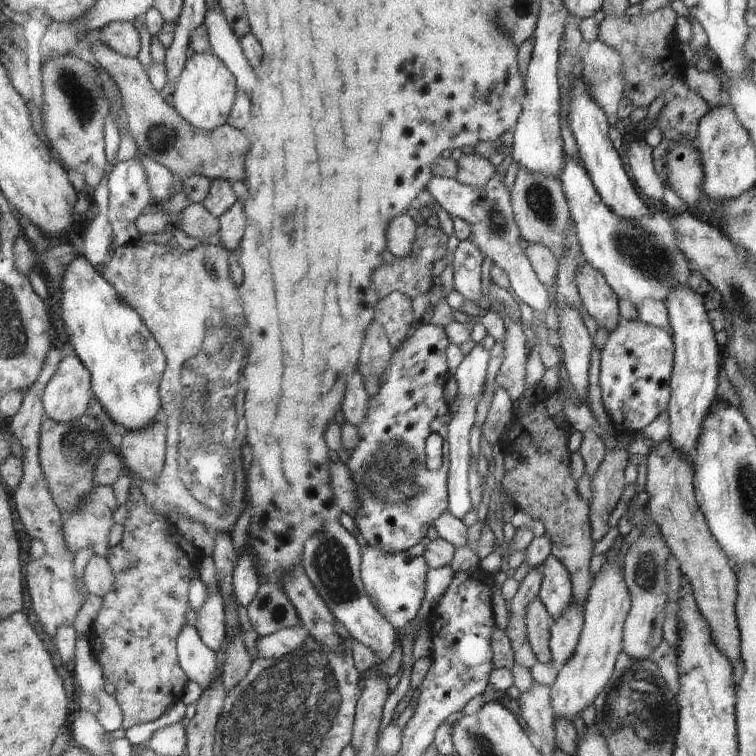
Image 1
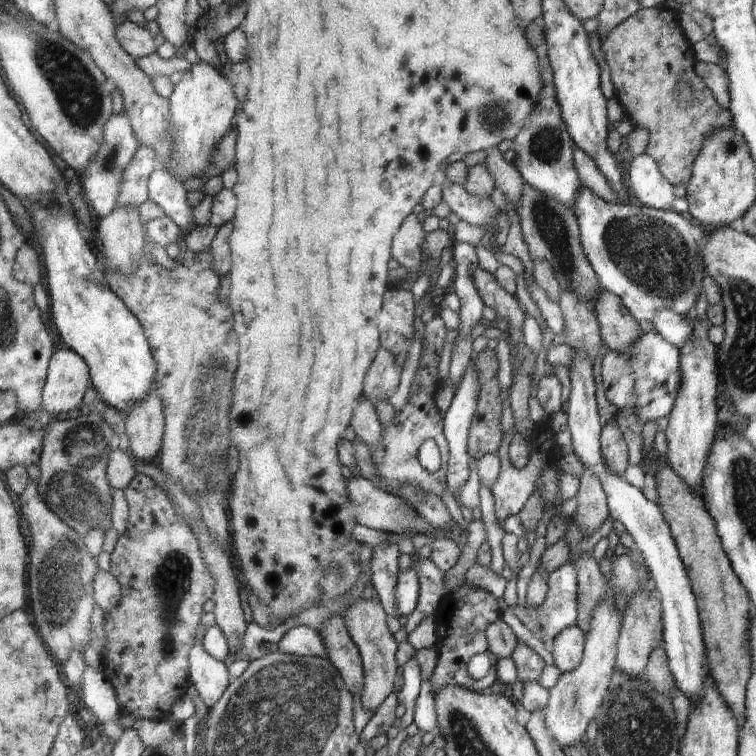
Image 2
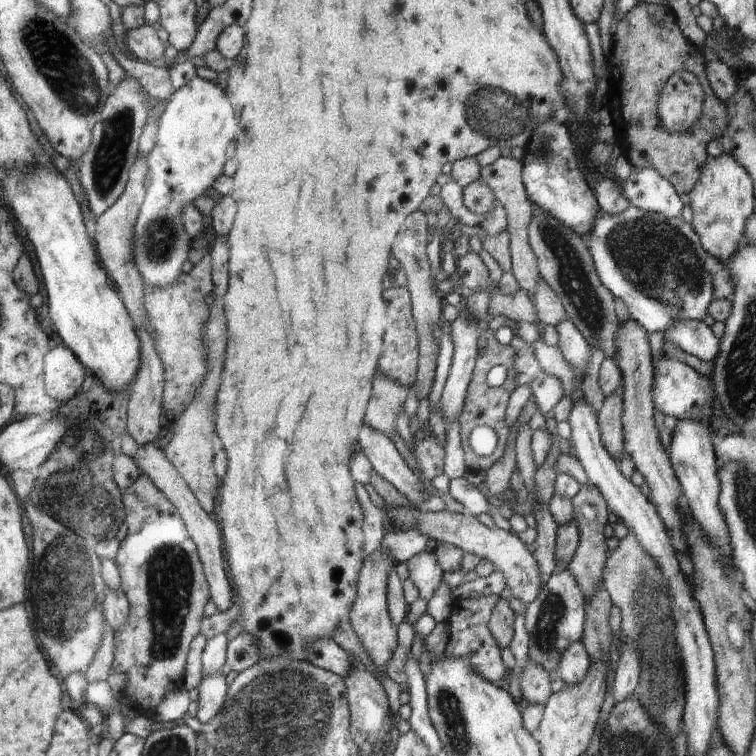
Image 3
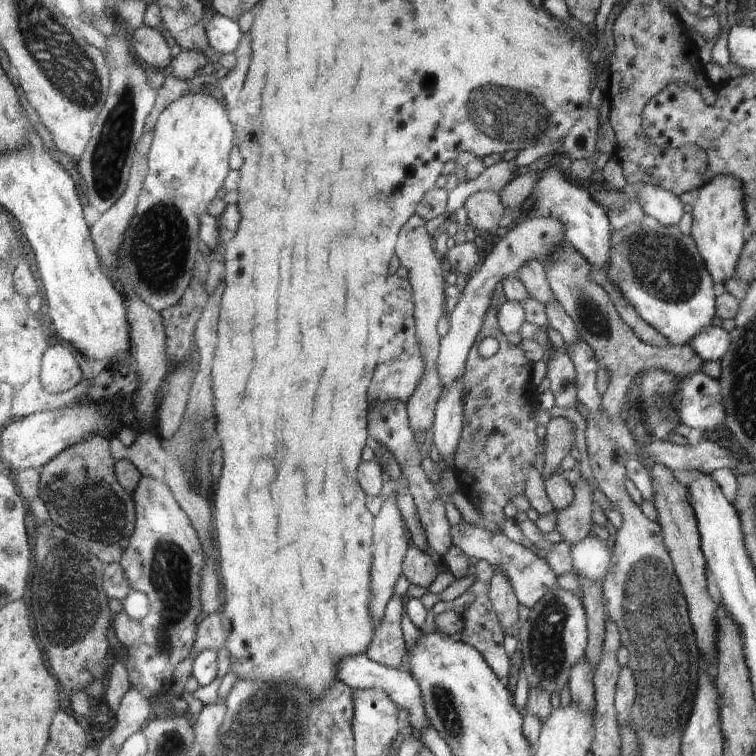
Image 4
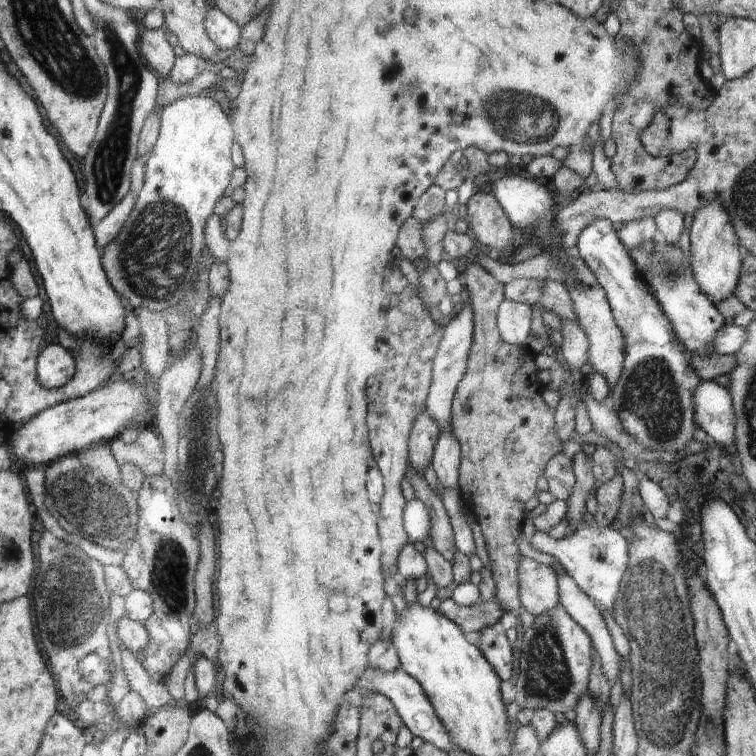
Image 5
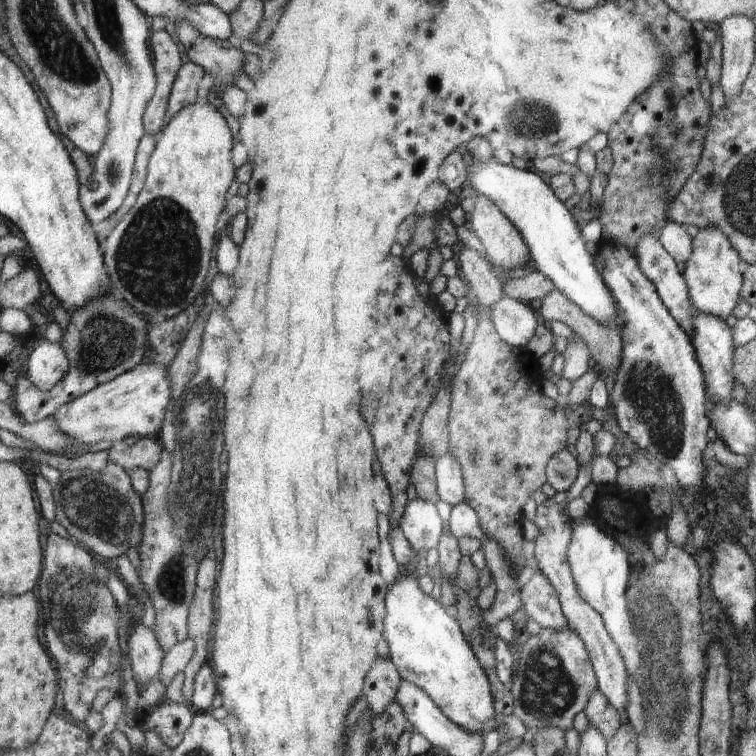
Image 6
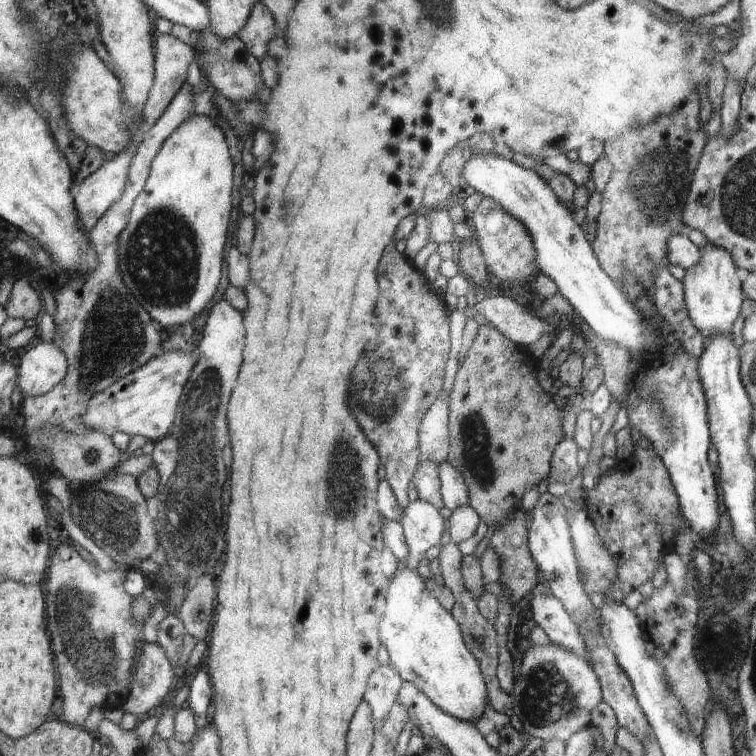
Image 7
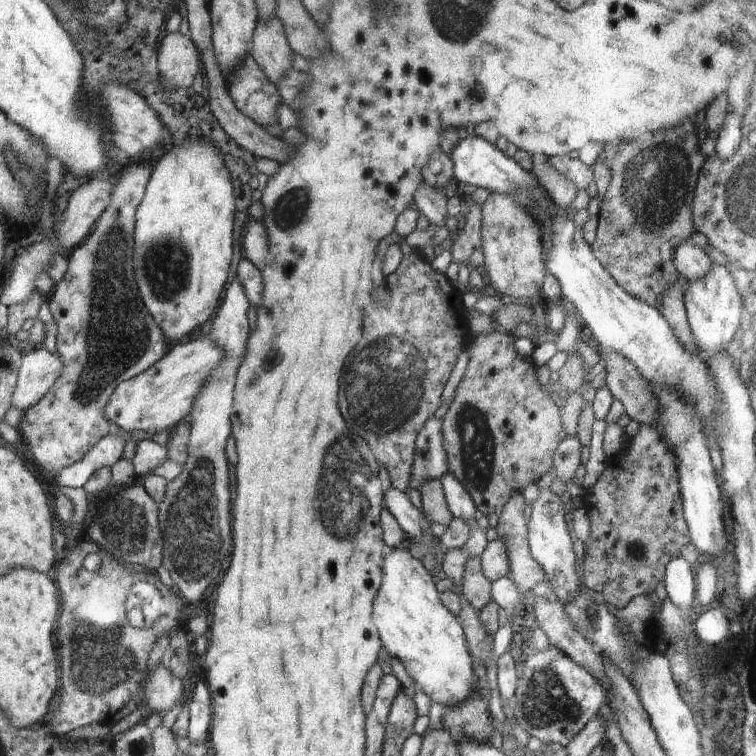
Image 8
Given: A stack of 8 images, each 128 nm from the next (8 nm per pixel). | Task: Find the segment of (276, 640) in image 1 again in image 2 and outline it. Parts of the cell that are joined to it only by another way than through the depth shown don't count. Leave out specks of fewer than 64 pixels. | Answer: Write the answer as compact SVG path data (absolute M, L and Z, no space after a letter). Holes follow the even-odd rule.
M296 626L288 630L279 643L279 652L288 655L326 659L327 649L317 630Z

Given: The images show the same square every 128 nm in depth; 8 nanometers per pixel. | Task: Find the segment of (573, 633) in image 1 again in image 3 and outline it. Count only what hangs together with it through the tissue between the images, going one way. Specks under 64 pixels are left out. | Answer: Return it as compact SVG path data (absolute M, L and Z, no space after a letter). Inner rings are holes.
M575 640L574 644L564 650L557 674L565 684L580 684L580 680L584 680L588 670L590 670L589 654L582 646L582 641Z

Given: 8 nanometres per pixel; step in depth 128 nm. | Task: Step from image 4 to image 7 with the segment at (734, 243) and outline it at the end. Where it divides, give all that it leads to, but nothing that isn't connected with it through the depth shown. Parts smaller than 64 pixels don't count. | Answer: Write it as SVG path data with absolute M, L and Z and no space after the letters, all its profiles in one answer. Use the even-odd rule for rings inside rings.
M709 243L700 249L700 252L698 264L688 268L682 280L688 316L705 338L712 334L730 335L740 314L740 306L744 302L740 282L736 278L735 260L727 250L716 248Z

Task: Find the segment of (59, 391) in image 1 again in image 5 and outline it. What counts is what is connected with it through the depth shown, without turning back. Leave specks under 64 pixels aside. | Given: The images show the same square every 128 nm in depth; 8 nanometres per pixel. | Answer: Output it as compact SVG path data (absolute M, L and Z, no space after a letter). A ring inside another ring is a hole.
M58 343L44 348L37 366L40 382L49 389L64 388L76 378L79 369L75 354Z

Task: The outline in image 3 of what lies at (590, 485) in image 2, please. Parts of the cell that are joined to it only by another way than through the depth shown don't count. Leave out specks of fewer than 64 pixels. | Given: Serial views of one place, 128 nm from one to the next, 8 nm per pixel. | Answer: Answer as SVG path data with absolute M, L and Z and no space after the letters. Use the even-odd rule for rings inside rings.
M592 484L588 486L580 486L578 494L572 498L573 520L578 525L580 531L580 540L576 552L568 564L567 569L574 576L583 597L587 600L592 598L598 590L600 580L603 580L602 574L606 559L606 552L609 550L606 546L604 537L604 526L608 522L608 507L602 493Z

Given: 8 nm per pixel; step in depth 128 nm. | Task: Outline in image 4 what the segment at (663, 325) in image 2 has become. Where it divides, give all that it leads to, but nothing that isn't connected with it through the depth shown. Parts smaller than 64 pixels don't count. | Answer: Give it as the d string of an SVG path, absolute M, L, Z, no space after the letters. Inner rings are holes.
M708 326L695 335L690 346L704 362L716 362L716 360L722 360L728 348L730 348L730 338L730 331L717 326Z

